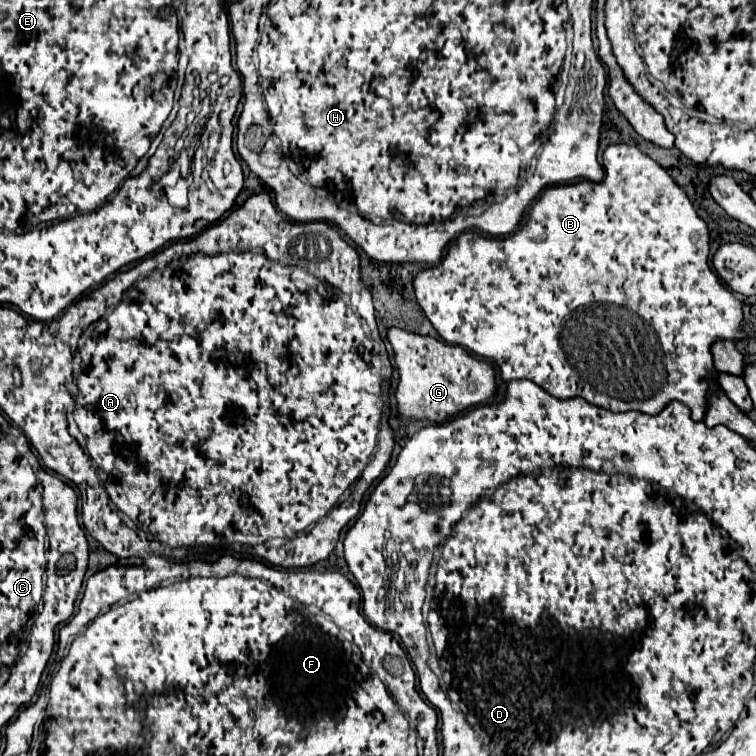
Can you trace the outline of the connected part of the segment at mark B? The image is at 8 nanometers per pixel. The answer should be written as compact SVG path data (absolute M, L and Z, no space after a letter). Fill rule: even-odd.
M609 145L603 153L603 181L577 181L567 185L549 187L533 205L527 223L511 235L505 237L489 237L481 233L467 231L459 235L459 239L449 247L441 265L423 269L415 275L415 297L427 319L439 331L439 335L451 343L459 345L475 355L491 359L503 381L511 379L529 379L541 385L547 393L569 399L583 397L593 405L599 405L609 411L643 411L649 415L659 413L669 401L681 401L693 413L695 421L703 421L703 411L707 403L707 373L715 373L711 359L711 343L717 339L743 339L741 329L741 301L735 299L717 279L713 271L709 271L709 231L705 221L695 213L691 201L685 191L669 177L669 173L655 163L651 157L641 153L631 145ZM607 271L611 271L611 303L607 303Z

